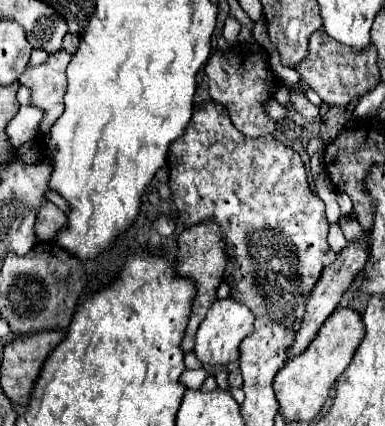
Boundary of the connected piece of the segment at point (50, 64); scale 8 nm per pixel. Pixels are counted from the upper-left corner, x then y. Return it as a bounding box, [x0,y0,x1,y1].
[20,48,72,136]

